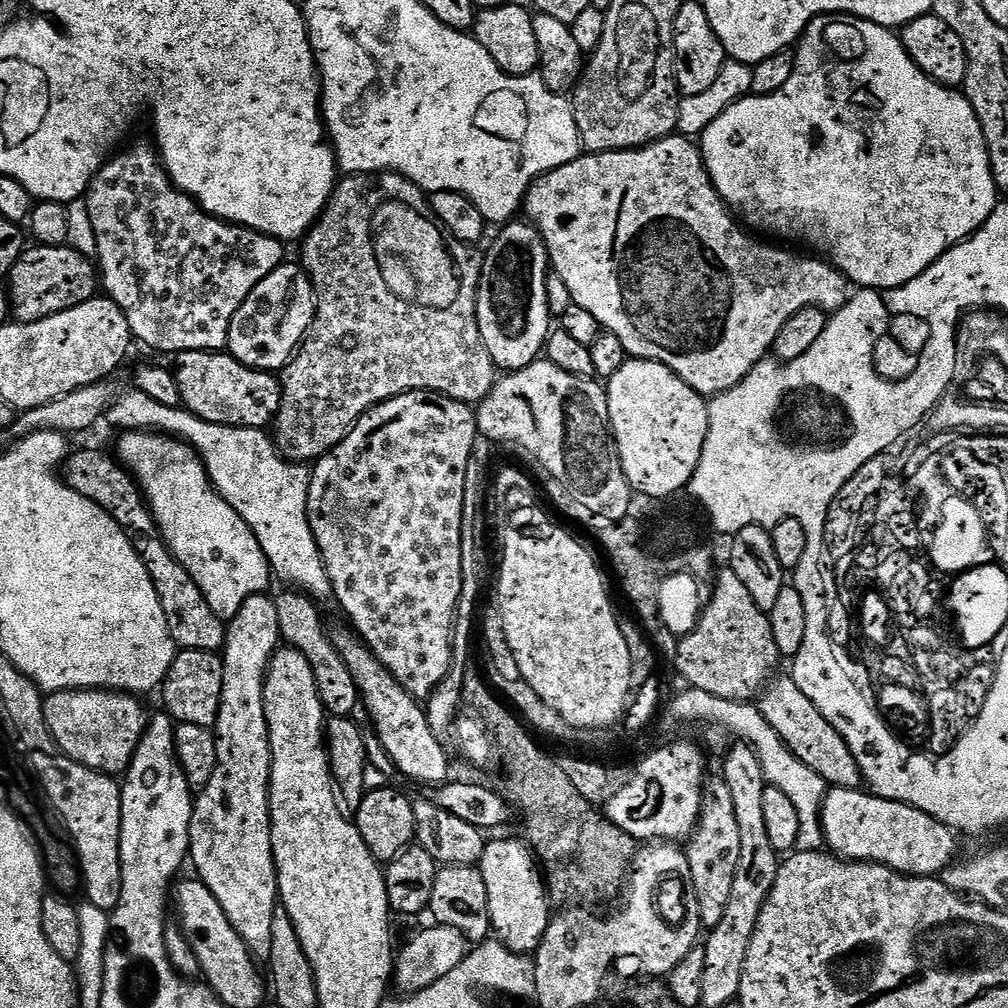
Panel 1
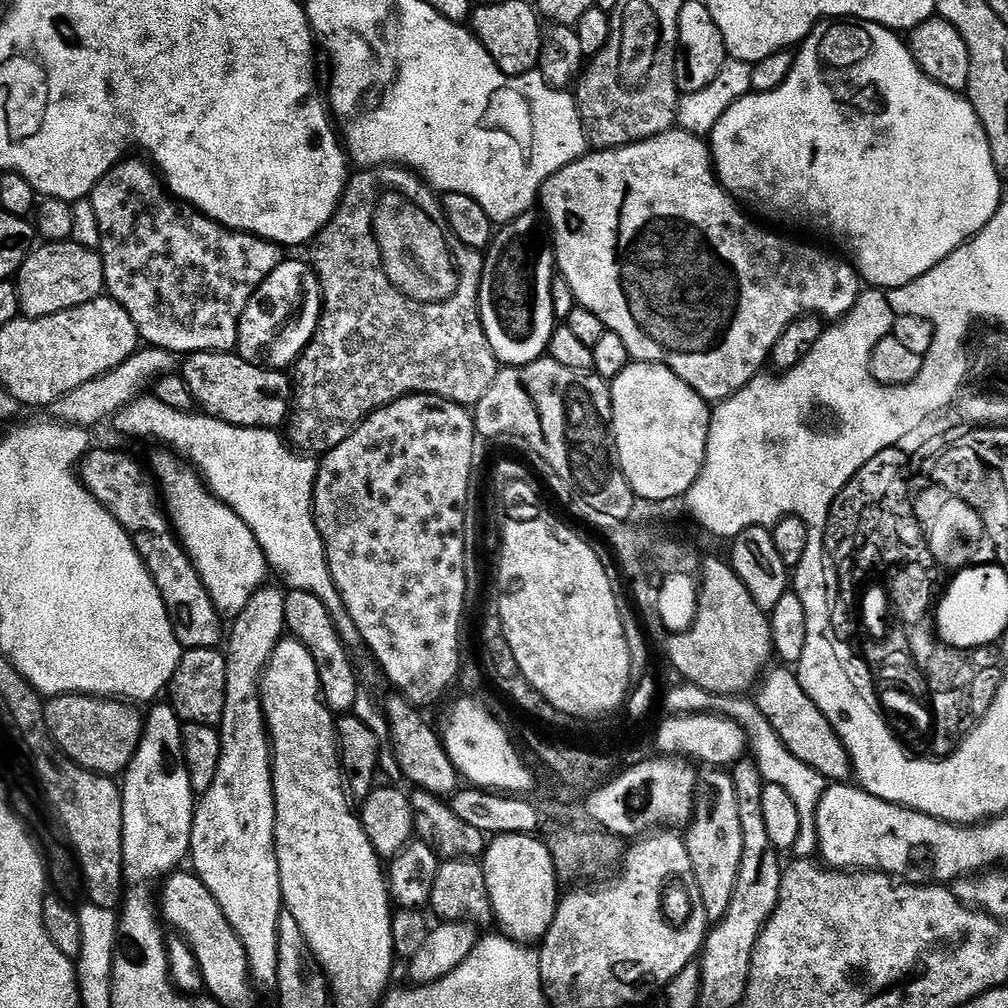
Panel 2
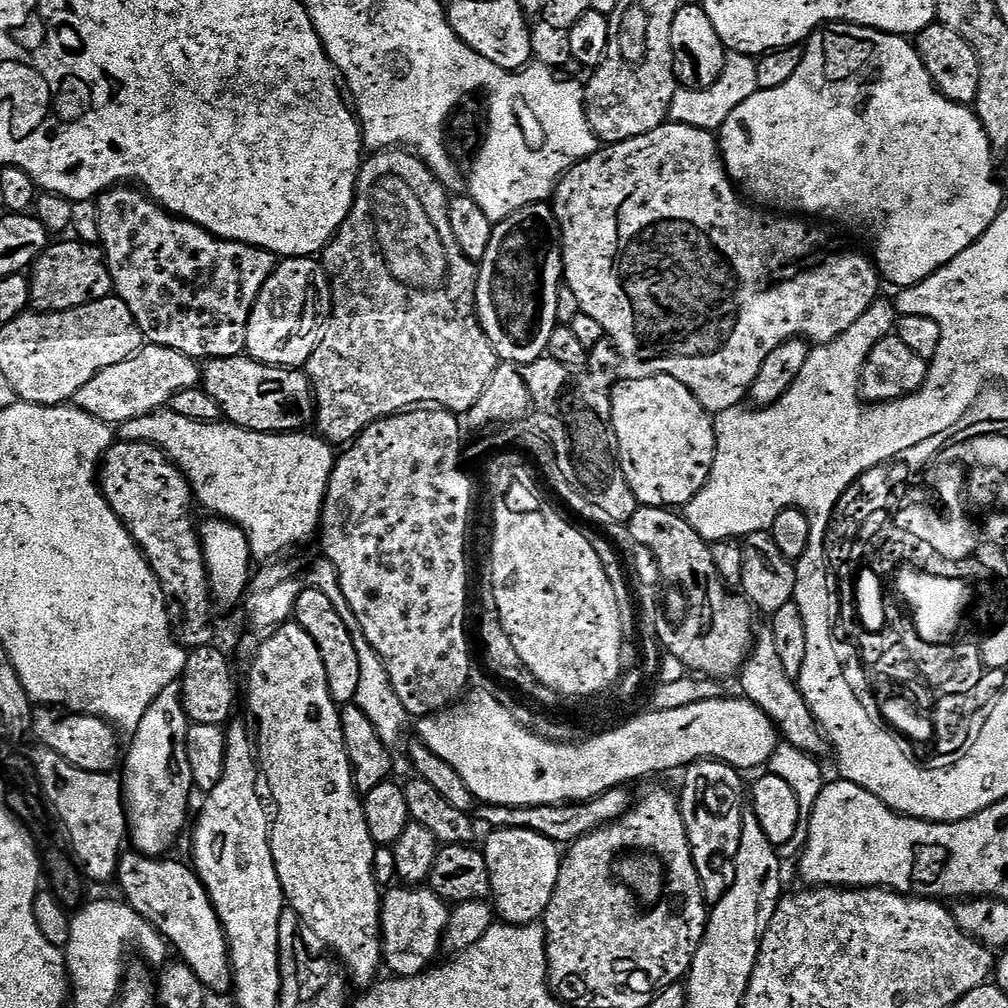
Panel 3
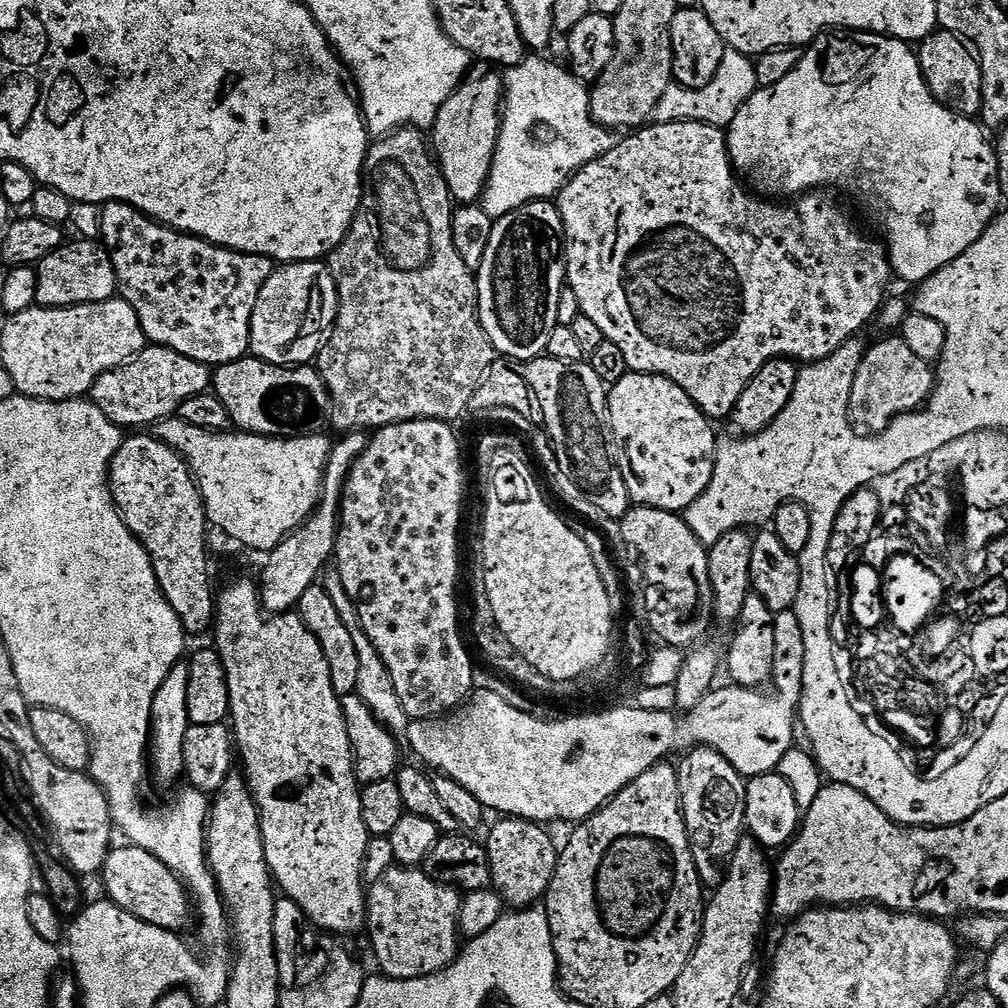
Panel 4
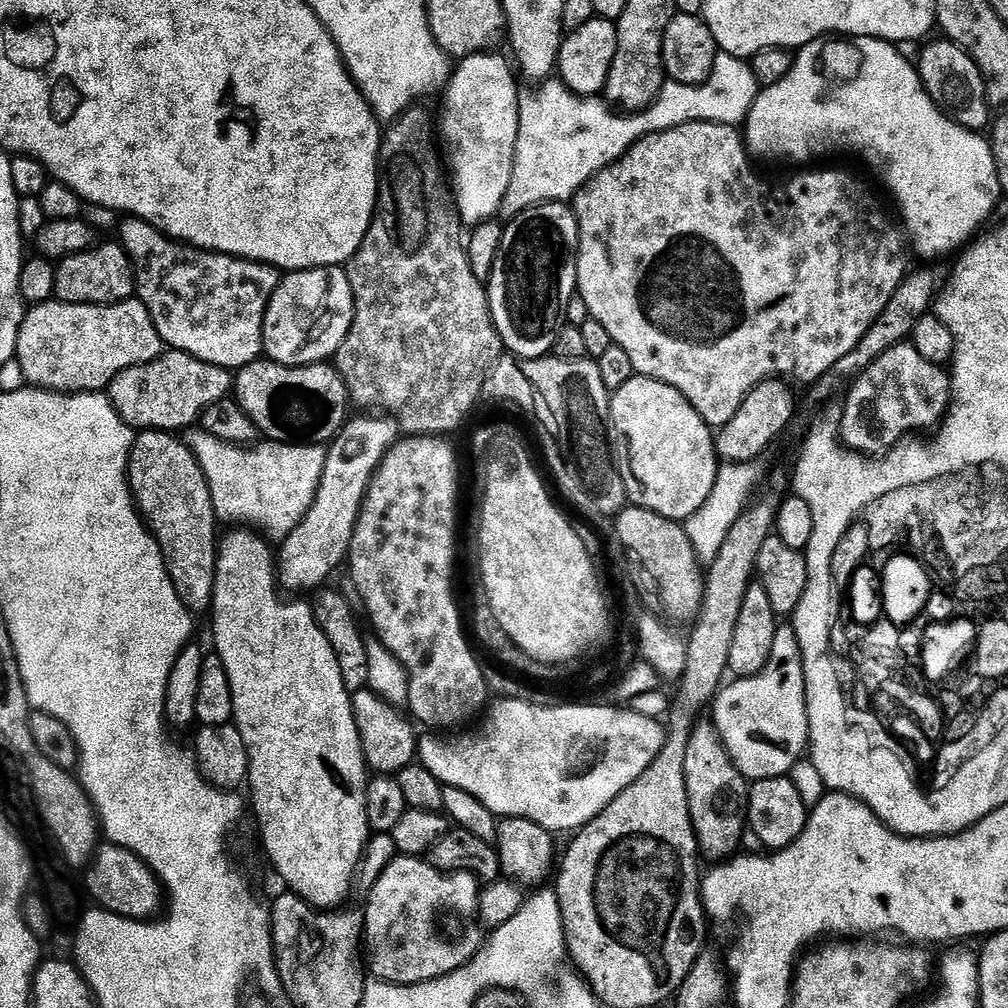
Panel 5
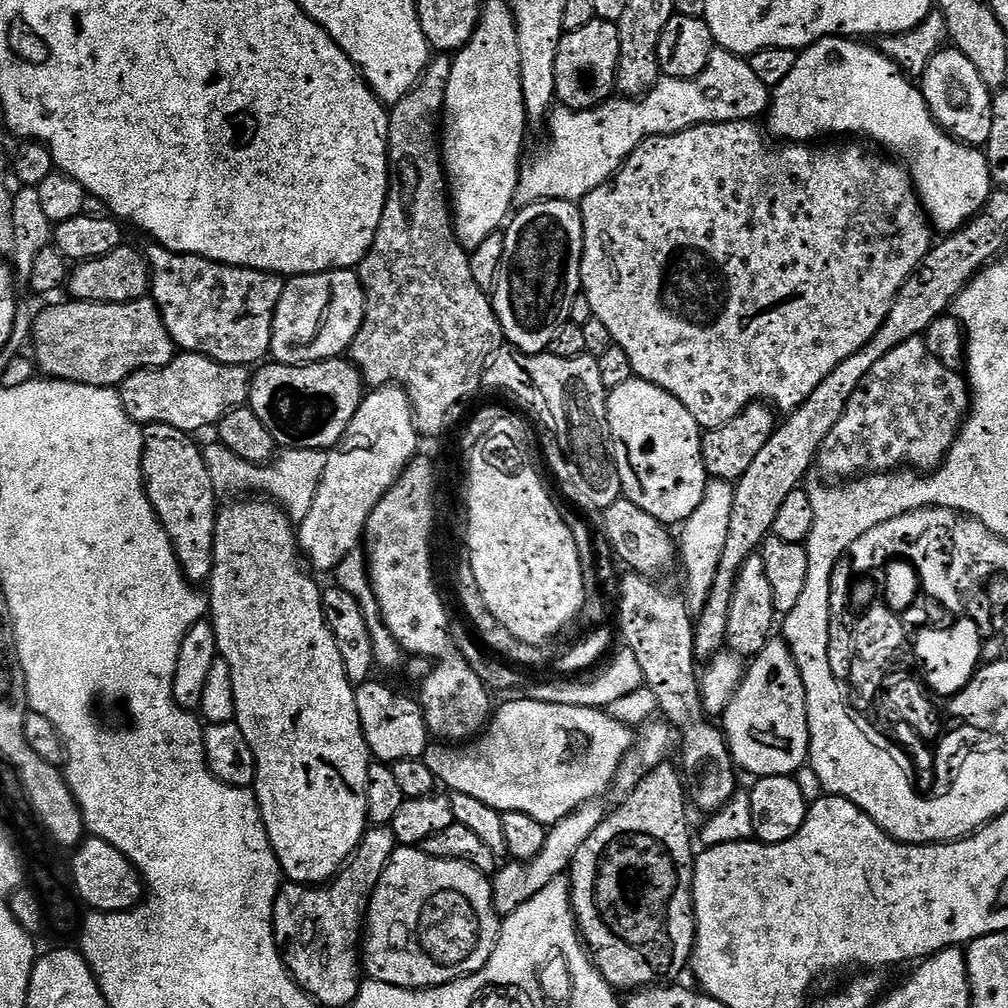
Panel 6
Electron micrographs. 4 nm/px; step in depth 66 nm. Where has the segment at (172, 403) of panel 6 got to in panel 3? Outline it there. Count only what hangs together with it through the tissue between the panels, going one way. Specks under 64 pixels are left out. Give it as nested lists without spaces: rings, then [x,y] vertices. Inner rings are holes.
[[[145,343],[134,355],[126,358],[126,362],[106,366],[94,374],[94,378],[72,396],[71,403],[103,424],[119,426],[130,422],[130,418],[142,418],[142,414],[161,411],[171,405],[174,394],[197,387],[201,380],[201,365],[191,356],[166,346]]]

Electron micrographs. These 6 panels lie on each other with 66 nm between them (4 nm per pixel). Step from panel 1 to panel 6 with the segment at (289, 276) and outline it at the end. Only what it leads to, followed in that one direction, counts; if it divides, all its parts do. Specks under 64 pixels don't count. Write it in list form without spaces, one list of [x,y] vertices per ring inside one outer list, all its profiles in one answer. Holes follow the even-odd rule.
[[[334,268],[330,272],[315,272],[309,276],[293,276],[285,283],[282,298],[278,298],[278,306],[274,310],[272,323],[271,359],[278,364],[317,364],[320,360],[334,360],[343,357],[349,351],[364,321],[364,287],[360,284],[360,277],[355,271],[346,268]]]

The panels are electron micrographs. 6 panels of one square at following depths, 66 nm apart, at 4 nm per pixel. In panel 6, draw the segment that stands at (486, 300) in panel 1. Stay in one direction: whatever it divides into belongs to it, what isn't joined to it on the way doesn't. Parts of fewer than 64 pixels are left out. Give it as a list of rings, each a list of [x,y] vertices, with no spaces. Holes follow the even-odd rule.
[[[537,200],[519,209],[503,229],[502,266],[498,266],[496,284],[490,289],[492,308],[500,323],[503,339],[511,347],[531,356],[547,353],[550,338],[570,314],[574,298],[581,295],[580,263],[584,249],[584,227],[579,207],[571,200]]]

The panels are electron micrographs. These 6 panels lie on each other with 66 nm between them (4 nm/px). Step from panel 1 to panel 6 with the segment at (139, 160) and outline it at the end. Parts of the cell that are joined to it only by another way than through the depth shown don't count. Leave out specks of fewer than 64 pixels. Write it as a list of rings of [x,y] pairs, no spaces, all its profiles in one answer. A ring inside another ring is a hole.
[[[159,246],[147,249],[146,255],[150,273],[150,298],[158,306],[162,322],[180,352],[197,352],[219,364],[241,366],[259,365],[271,353],[274,310],[285,286],[285,281],[279,275],[219,264],[201,256],[187,256]]]

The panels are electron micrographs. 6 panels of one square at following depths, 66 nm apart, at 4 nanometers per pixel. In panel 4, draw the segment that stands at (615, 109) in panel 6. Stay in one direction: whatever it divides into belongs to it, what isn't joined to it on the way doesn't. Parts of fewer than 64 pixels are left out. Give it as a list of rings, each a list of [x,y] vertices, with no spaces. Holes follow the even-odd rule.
[[[728,50],[725,51],[722,66],[718,66],[718,74],[714,74],[714,82],[710,82],[710,86],[683,88],[681,84],[675,82],[669,84],[666,94],[662,94],[662,98],[654,110],[652,120],[658,124],[689,120],[727,129],[728,125],[734,122],[734,114],[738,114],[738,110],[742,110],[745,102],[756,93],[757,87],[756,65],[753,57]],[[529,55],[516,68],[507,69],[504,81],[504,102],[500,121],[500,138],[496,153],[492,156],[492,169],[488,175],[488,185],[484,188],[482,206],[486,214],[499,218],[526,206],[532,200],[552,200],[559,197],[569,176],[573,176],[582,166],[602,158],[618,143],[615,131],[603,128],[592,117],[588,109],[589,89],[585,81],[573,76],[567,67],[559,68],[548,60],[539,60],[539,55]]]

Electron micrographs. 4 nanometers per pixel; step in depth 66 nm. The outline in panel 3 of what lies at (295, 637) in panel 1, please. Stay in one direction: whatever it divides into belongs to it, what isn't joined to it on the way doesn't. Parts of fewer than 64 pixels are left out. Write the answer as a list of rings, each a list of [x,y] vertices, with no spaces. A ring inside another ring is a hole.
[[[311,586],[301,587],[292,614],[295,623],[300,624],[302,630],[310,634],[310,638],[314,638],[314,646],[318,646],[318,654],[322,654],[322,666],[326,666],[326,682],[334,703],[338,706],[353,703],[358,694],[360,681],[358,653],[354,650],[342,618],[338,618],[334,606],[326,599],[326,594]]]

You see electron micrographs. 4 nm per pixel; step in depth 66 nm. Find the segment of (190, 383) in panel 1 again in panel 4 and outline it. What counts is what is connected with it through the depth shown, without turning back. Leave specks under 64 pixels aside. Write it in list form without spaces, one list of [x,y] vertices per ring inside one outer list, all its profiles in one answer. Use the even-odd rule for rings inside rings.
[[[255,358],[235,360],[212,372],[210,388],[226,406],[233,425],[255,436],[318,436],[330,424],[332,399],[319,371],[312,366],[267,364]]]

